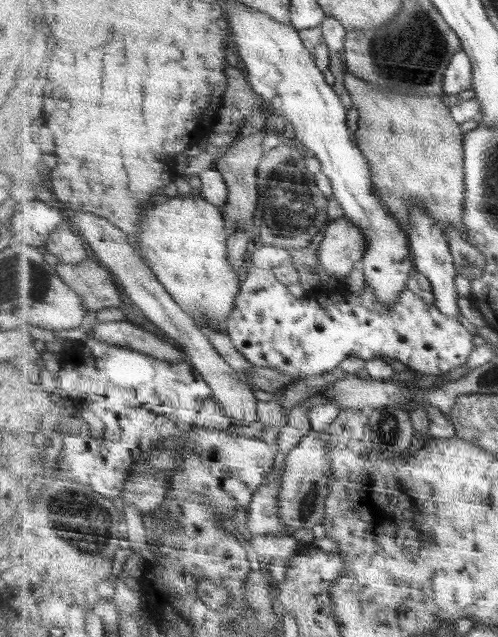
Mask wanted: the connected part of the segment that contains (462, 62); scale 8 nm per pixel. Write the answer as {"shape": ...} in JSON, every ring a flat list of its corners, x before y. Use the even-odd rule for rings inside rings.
{"shape":[[463,49,454,54,445,74,445,93,459,95,474,86,474,64,469,53]]}

